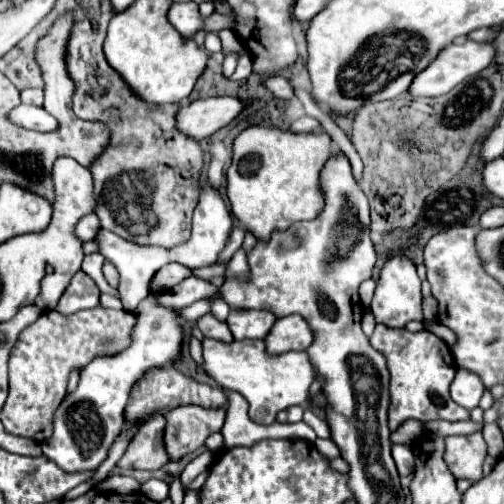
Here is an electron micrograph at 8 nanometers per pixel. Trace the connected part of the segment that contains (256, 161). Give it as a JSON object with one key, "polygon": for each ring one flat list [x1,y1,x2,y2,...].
{"polygon":[[251,126,243,130,233,142,233,164,227,170,227,198,235,218,253,232,255,238,267,240,273,230,287,230,299,220,317,218,323,210,323,192,319,184,319,174,325,162,331,158,331,138,329,134,295,134,281,128]]}

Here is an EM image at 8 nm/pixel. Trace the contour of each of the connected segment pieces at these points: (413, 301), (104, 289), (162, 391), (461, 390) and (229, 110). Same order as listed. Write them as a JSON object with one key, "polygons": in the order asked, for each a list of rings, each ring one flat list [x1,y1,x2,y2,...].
{"polygons":[[[393,256,383,266,369,310,377,324,383,324,389,328,405,328,405,324,411,320,419,320,419,322,425,320,421,312,421,280,417,276,415,264,409,258]],[[100,253,85,255,81,265,81,270,94,280,101,293,108,293,117,296,117,289,113,289,109,286,102,272,104,260,105,258]],[[155,368,151,370,131,392,131,402,127,406,127,424,135,422,135,420,145,420,149,416,155,416,159,412,165,412,165,408,175,408,181,404,199,404,205,408,219,408,219,406,227,406,225,394,219,388,211,388,207,384,199,384,193,378,181,374,175,368]],[[457,370,455,380,451,384,451,398,459,406,463,406,467,410,477,408,483,392,485,392,485,388,483,388,479,376,471,374,469,370]],[[217,96,217,98,205,98,195,100,179,110,177,128,197,140,209,138,219,128,227,126,233,118,237,118,245,106,251,104,251,98,241,100,235,96]]]}

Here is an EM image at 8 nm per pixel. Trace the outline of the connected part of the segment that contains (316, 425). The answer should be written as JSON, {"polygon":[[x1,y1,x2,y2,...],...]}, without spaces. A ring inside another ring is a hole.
{"polygon":[[306,409,303,415,303,421,314,429,317,437,330,438,330,429,327,422,317,417,311,410]]}

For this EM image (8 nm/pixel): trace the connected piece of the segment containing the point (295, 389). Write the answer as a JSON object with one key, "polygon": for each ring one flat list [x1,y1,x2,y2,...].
{"polygon":[[203,340,205,372,217,380,225,390,239,392,249,403,248,415,257,424,273,424,277,412,289,406,303,406,309,402,309,386,315,380,315,368,307,352,269,354,263,340,241,340,223,344,217,340]]}

